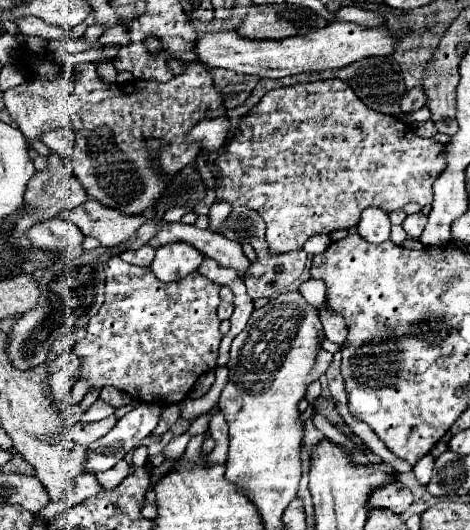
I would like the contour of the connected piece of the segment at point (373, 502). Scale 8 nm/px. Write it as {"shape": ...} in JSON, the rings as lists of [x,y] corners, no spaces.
{"shape":[[[393,483],[391,487],[373,491],[371,499],[369,499],[369,509],[371,507],[389,507],[393,513],[403,513],[409,505],[413,503],[413,495],[407,487]]]}

